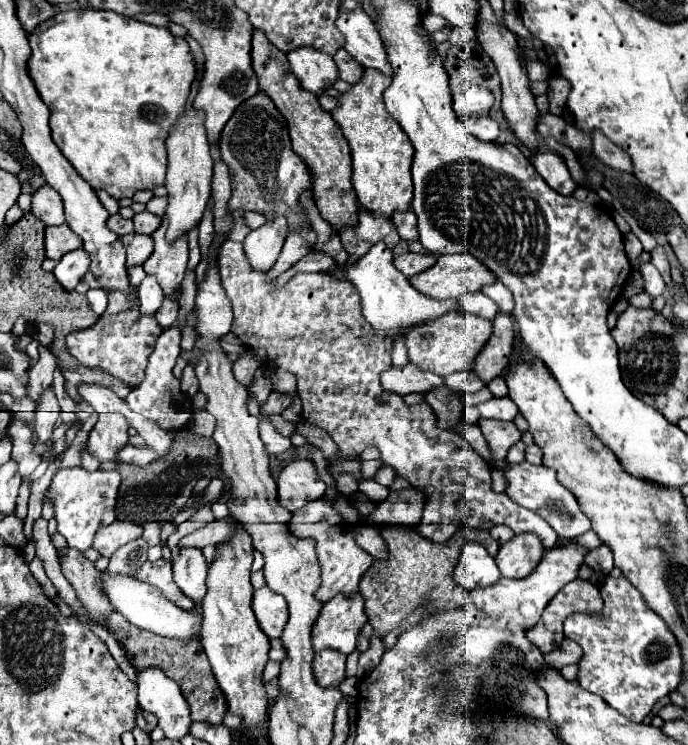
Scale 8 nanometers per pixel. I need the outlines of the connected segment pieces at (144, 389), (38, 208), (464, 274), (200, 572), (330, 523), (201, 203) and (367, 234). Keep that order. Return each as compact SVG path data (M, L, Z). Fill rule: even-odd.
M178 327L164 329L164 333L158 337L156 347L150 355L150 363L148 363L148 369L146 369L146 379L138 387L134 387L130 391L130 395L126 397L126 403L130 405L132 411L138 411L148 419L158 421L168 431L182 429L190 421L188 399L180 391L180 381L172 375L172 367L176 365L178 353L180 353L180 329Z
M44 185L38 191L34 191L30 213L34 213L44 225L60 225L60 223L64 223L62 199L50 185Z
M440 255L436 265L410 279L412 287L432 299L458 299L464 293L478 293L496 277L474 255Z
M196 547L180 549L180 555L172 565L176 585L182 589L184 595L200 603L206 595L206 571L208 571L208 563L204 559L202 549Z
M318 499L318 501L308 503L300 511L296 511L290 521L290 533L296 537L310 537L316 541L316 553L321 568L321 583L320 589L316 591L316 599L320 603L326 603L328 599L332 599L338 593L356 593L358 591L358 583L374 559L356 543L354 533L348 529L348 525L344 525L342 515L334 509L332 501L326 503L324 499ZM340 541L344 545L344 553L340 551Z
M188 107L168 137L168 173L166 173L166 189L168 189L168 207L166 221L168 231L166 237L174 243L178 237L188 235L188 231L196 229L204 217L206 203L212 193L212 157L204 129L204 115L194 107Z
M360 211L360 221L354 229L344 227L340 233L342 245L350 255L350 263L356 263L356 259L360 259L360 255L364 255L364 251L368 247L372 247L372 243L384 241L390 249L394 249L400 241L396 227L390 223L390 219L386 217L374 217L372 213L368 215L368 211Z

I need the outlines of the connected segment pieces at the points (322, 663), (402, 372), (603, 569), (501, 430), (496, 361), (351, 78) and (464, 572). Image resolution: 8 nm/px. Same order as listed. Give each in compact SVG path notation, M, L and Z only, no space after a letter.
M324 649L314 655L312 671L316 677L316 683L322 687L338 687L346 679L346 655L336 653L332 649Z
M406 363L404 367L390 367L380 375L380 383L386 391L408 395L408 393L426 393L434 387L444 385L444 379L416 367L414 363Z
M600 545L596 549L592 549L586 555L586 565L590 565L594 571L600 571L604 575L608 575L614 569L614 561L612 561L612 553L606 545Z
M480 419L478 421L480 431L484 433L484 439L488 443L488 449L492 453L492 461L488 463L490 469L494 469L496 461L504 461L508 449L520 441L522 433L512 421L494 421L494 419Z
M498 311L494 323L492 337L484 345L482 353L478 355L474 363L474 371L484 383L490 383L494 377L502 375L502 371L508 367L514 345L516 345L516 331L514 331L514 319L508 313Z
M340 49L336 55L334 55L334 61L340 69L340 79L348 81L350 85L358 83L364 75L364 67L360 63L356 63L356 59L352 59L352 55L348 55L344 49Z
M472 541L466 543L460 555L460 563L454 571L454 581L466 591L472 591L476 587L490 587L492 583L498 583L498 579L500 571L496 561L488 555L484 545Z

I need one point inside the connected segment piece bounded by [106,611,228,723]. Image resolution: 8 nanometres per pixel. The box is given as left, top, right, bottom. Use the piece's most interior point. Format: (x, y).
(186, 663)

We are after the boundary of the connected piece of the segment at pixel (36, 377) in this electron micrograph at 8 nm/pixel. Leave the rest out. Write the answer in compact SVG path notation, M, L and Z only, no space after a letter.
M40 347L40 361L30 369L30 381L28 381L28 397L36 403L40 395L52 385L56 369L56 357L52 357L48 347Z

